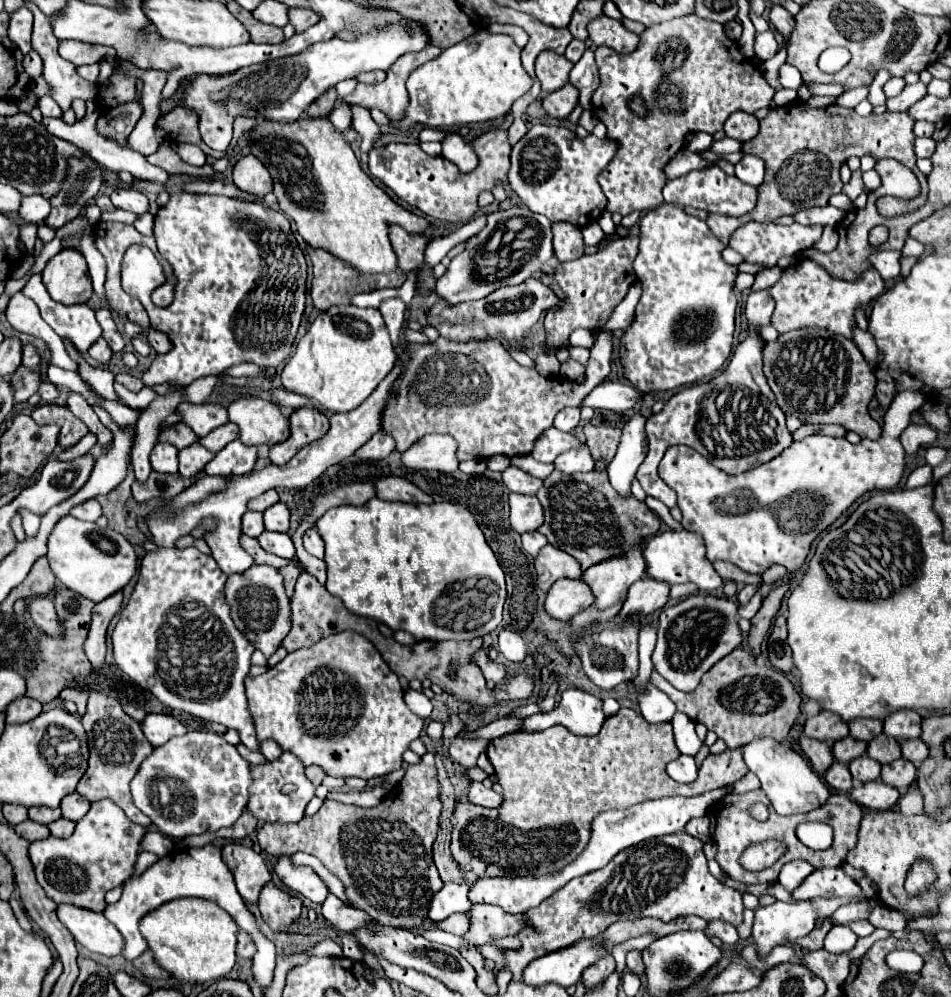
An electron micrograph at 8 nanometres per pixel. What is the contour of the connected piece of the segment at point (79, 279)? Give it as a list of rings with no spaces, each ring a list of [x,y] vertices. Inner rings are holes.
[[[61,249],[51,257],[41,277],[49,295],[63,305],[85,303],[93,295],[87,261],[75,249]]]

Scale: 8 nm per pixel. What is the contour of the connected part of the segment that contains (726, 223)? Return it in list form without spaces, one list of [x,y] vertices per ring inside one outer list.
[[[801,103],[771,109],[765,119],[761,119],[761,131],[755,139],[743,143],[743,153],[755,153],[767,161],[767,177],[759,185],[757,207],[742,217],[709,215],[707,227],[713,235],[727,245],[731,233],[745,223],[755,220],[771,223],[783,215],[795,215],[801,209],[827,205],[829,197],[841,191],[839,167],[851,157],[853,151],[875,151],[877,159],[891,157],[907,165],[921,183],[921,195],[917,199],[903,200],[893,196],[882,196],[876,202],[878,212],[885,217],[911,213],[927,203],[927,177],[917,169],[915,161],[915,133],[913,119],[907,113],[891,113],[861,117],[853,109],[843,109],[829,105],[823,109],[805,109]]]

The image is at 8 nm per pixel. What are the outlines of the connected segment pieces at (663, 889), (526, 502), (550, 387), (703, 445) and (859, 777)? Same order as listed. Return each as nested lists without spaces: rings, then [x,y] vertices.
[[[689,833],[655,837],[619,851],[603,869],[571,879],[539,907],[523,913],[525,923],[515,935],[521,941],[521,947],[503,949],[503,969],[513,973],[511,981],[521,981],[521,971],[533,959],[573,945],[583,937],[597,937],[615,921],[639,917],[671,921],[687,915],[697,915],[707,921],[721,919],[737,927],[743,923],[741,893],[723,885],[709,873],[703,841],[697,837],[691,837]]]
[[[509,493],[509,523],[517,533],[535,531],[543,523],[543,507],[535,495]]]
[[[599,331],[597,339],[591,347],[591,359],[587,365],[587,375],[583,383],[573,383],[563,377],[547,379],[537,373],[537,369],[527,369],[519,365],[509,351],[501,345],[501,341],[467,341],[467,343],[453,343],[443,337],[435,341],[435,345],[407,345],[409,361],[393,383],[391,397],[387,397],[387,405],[381,413],[381,431],[389,433],[395,443],[397,451],[405,451],[417,439],[427,433],[445,433],[451,435],[459,445],[459,461],[467,459],[487,459],[491,455],[527,455],[533,449],[535,439],[553,425],[553,417],[565,407],[579,407],[583,397],[597,387],[611,371],[611,353],[613,353],[613,331]]]
[[[767,291],[751,293],[745,305],[749,335],[737,345],[725,371],[711,381],[681,389],[665,403],[661,413],[647,419],[645,431],[649,451],[639,467],[639,483],[647,495],[663,501],[669,509],[677,505],[677,493],[667,483],[659,481],[657,475],[657,465],[667,447],[689,445],[727,475],[739,475],[771,461],[793,443],[791,433],[785,427],[785,413],[779,409],[775,395],[767,385],[767,377],[763,375],[765,339],[761,337],[761,327],[771,325],[773,307]]]
[[[863,755],[863,757],[857,757],[855,761],[849,763],[849,771],[851,771],[851,775],[853,775],[855,781],[859,781],[859,783],[867,783],[867,781],[875,781],[875,779],[879,779],[881,765],[875,763],[871,757]]]

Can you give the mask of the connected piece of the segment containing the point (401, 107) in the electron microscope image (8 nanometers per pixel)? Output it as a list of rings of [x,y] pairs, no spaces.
[[[427,45],[425,49],[417,53],[401,55],[389,69],[387,79],[383,83],[375,85],[363,85],[359,83],[353,95],[349,95],[345,101],[353,105],[361,105],[367,109],[379,109],[383,111],[391,121],[401,121],[405,117],[407,105],[409,105],[409,93],[407,93],[407,77],[413,69],[421,67],[423,63],[439,57],[441,49]]]

